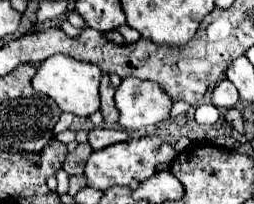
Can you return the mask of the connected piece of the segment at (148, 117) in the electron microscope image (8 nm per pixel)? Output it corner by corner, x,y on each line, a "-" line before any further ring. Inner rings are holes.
135,77
123,79
115,93
119,109
119,125
125,129
143,129
169,119
171,99
153,81
139,81

